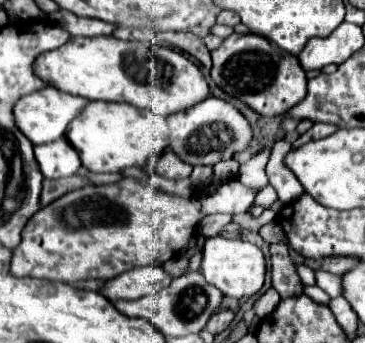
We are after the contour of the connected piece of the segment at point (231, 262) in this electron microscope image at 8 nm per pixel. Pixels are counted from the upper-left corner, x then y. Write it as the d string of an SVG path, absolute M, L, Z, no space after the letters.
M216 235L216 237L206 237L206 243L202 249L200 273L204 275L204 279L210 285L218 287L224 295L244 299L244 297L250 297L262 289L266 261L264 261L262 251L256 245L242 241L242 239L226 239L222 235Z

